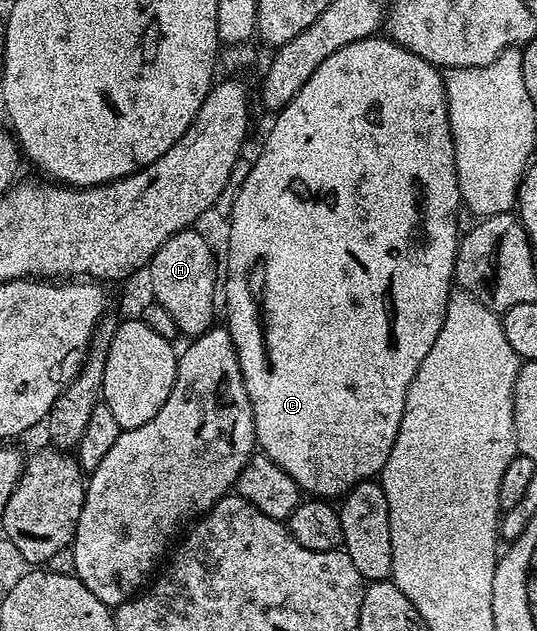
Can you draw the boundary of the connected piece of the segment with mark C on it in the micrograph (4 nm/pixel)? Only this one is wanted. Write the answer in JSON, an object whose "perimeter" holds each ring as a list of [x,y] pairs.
{"perimeter":[[[389,37],[356,40],[332,52],[332,56],[308,76],[304,88],[300,88],[300,92],[296,92],[290,103],[273,118],[270,135],[258,159],[251,161],[251,171],[238,190],[228,219],[230,239],[226,242],[226,270],[224,266],[224,325],[230,331],[240,360],[244,388],[248,388],[257,449],[284,468],[284,472],[296,480],[299,491],[306,493],[307,490],[310,493],[307,495],[318,500],[334,500],[334,497],[345,496],[357,482],[381,475],[392,452],[392,444],[396,444],[396,432],[400,432],[404,400],[412,376],[416,376],[420,364],[424,364],[424,356],[428,356],[432,344],[436,344],[440,328],[444,328],[448,300],[455,285],[454,261],[460,241],[458,210],[462,206],[444,74],[439,67],[408,52],[408,48],[390,41]]]}

